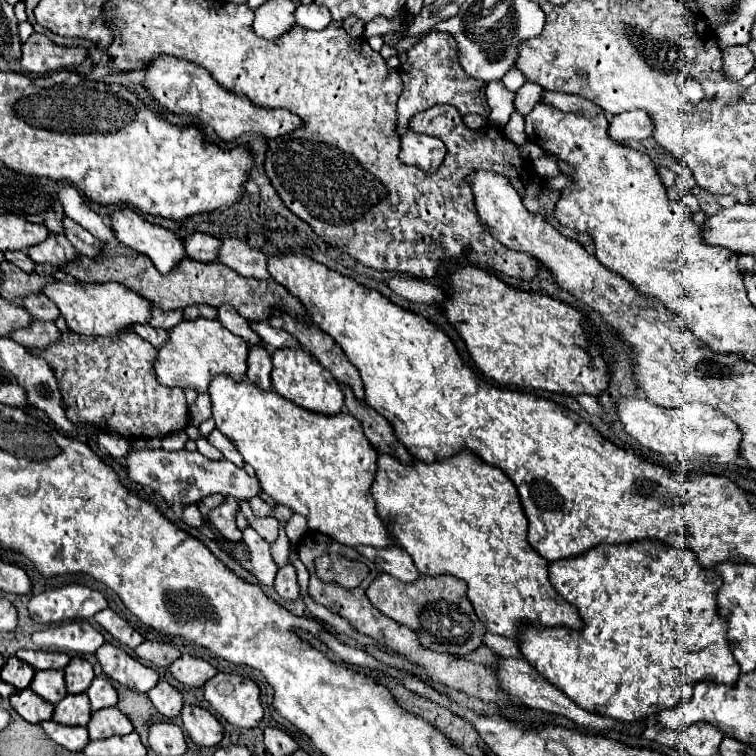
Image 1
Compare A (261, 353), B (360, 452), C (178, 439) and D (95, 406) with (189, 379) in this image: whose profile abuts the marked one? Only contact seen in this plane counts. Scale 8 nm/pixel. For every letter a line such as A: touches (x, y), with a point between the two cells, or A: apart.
A: touches (246, 361)
B: touches (225, 373)
C: apart
D: touches (157, 379)

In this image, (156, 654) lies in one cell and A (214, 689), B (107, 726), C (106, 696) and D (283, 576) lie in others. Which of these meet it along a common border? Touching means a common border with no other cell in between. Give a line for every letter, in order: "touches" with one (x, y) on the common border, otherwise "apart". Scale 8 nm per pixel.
A: apart
B: apart
C: apart
D: apart

